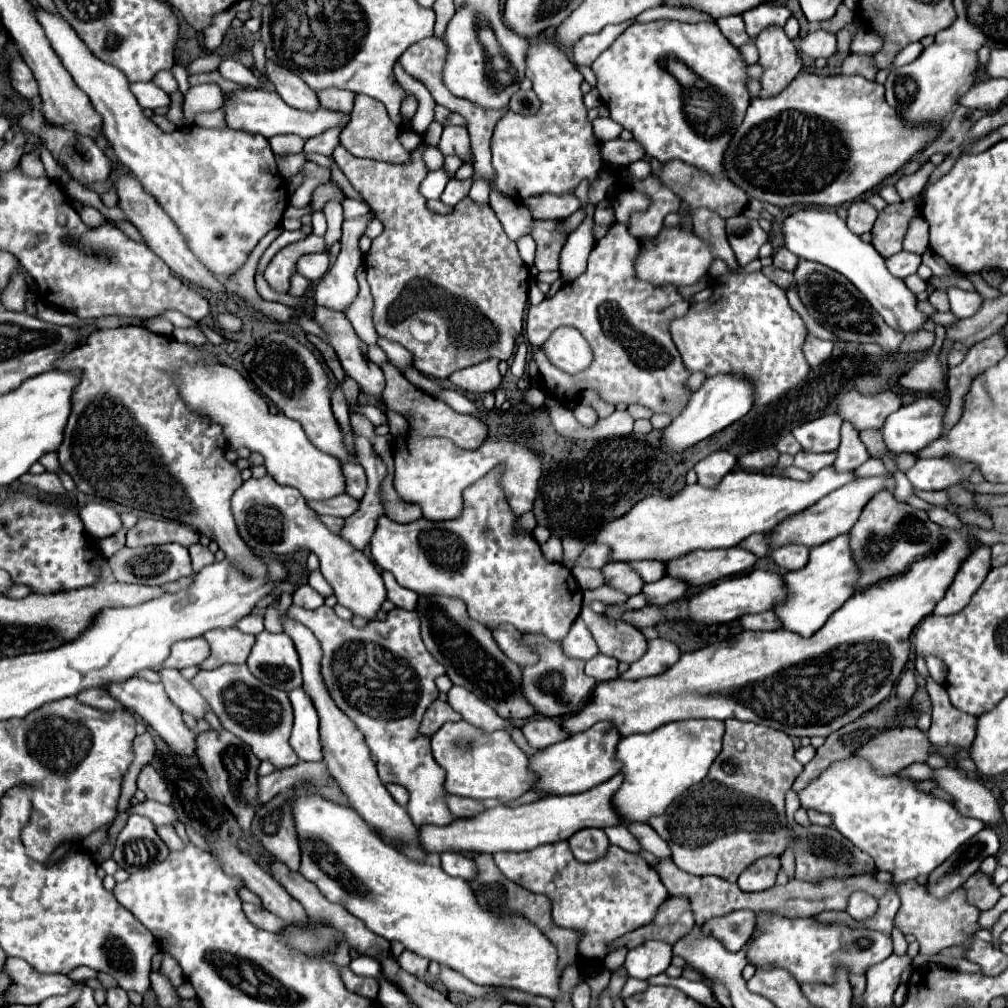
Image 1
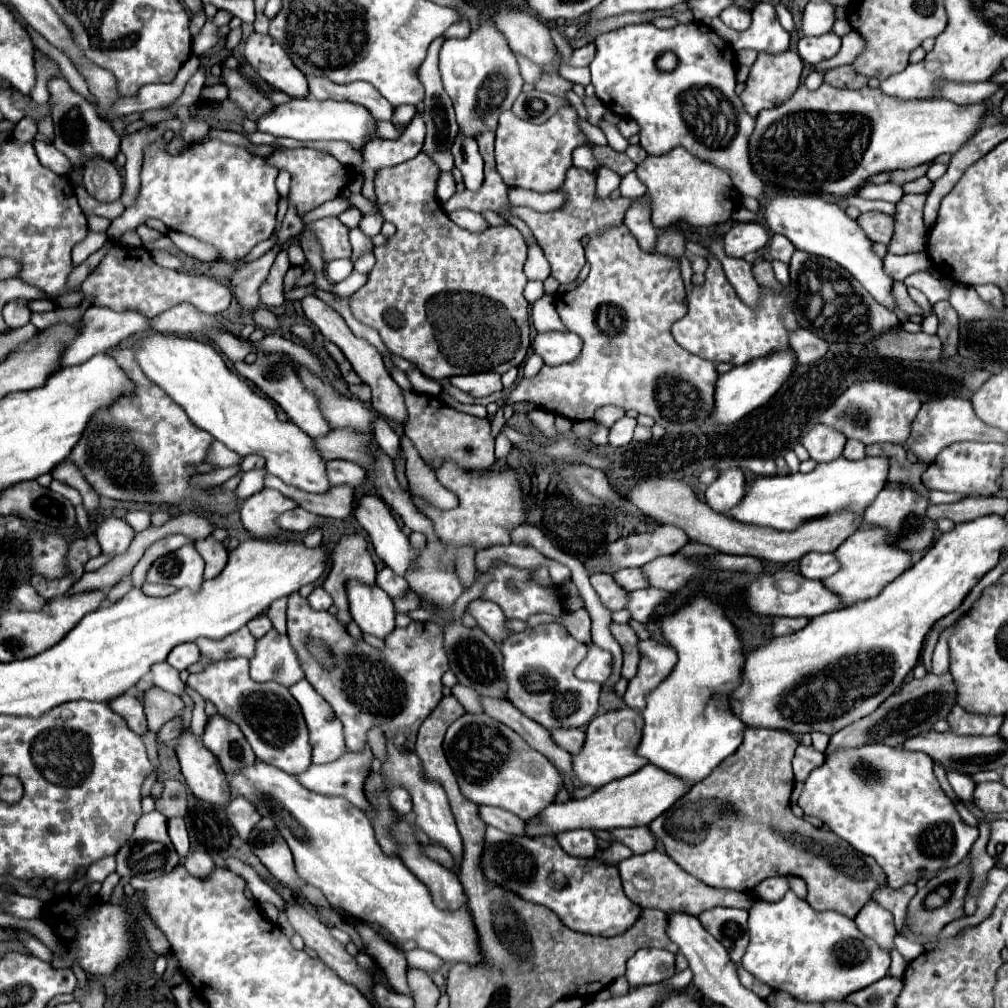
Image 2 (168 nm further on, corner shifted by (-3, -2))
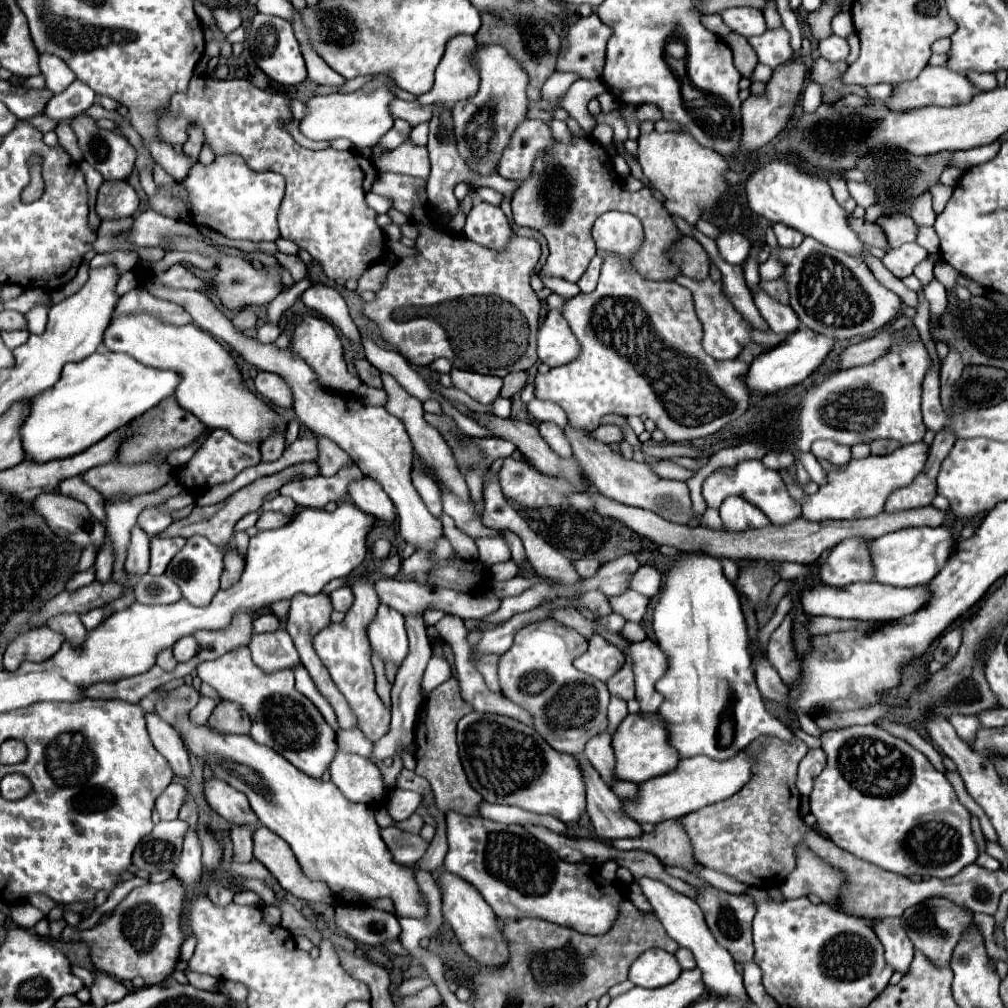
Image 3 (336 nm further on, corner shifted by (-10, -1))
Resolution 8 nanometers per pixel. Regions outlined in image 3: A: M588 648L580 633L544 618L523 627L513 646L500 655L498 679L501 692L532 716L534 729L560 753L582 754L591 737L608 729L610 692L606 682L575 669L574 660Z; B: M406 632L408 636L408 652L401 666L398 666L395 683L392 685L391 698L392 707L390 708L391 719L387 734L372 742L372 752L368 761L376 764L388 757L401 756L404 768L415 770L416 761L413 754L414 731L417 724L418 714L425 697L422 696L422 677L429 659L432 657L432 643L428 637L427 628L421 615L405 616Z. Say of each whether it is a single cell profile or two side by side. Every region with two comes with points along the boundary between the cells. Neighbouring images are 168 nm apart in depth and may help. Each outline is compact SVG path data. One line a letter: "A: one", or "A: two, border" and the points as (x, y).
A: one
B: one

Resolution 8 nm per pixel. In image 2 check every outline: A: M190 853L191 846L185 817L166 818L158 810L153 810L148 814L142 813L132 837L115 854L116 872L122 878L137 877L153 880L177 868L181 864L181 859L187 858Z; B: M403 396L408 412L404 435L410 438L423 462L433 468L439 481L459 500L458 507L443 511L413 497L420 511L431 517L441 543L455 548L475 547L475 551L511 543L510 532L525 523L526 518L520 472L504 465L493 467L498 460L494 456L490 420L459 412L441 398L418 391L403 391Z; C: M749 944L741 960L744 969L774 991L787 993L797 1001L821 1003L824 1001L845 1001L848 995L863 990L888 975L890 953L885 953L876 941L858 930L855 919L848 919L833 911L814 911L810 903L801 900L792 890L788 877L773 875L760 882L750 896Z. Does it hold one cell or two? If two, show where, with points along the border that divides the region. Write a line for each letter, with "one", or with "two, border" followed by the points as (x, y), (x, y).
A: two, border (169, 818), (167, 820), (167, 832), (180, 859)
B: two, border (492, 467), (485, 471), (469, 471), (447, 460), (434, 470)
C: two, border (789, 889), (778, 900), (773, 901), (752, 896)

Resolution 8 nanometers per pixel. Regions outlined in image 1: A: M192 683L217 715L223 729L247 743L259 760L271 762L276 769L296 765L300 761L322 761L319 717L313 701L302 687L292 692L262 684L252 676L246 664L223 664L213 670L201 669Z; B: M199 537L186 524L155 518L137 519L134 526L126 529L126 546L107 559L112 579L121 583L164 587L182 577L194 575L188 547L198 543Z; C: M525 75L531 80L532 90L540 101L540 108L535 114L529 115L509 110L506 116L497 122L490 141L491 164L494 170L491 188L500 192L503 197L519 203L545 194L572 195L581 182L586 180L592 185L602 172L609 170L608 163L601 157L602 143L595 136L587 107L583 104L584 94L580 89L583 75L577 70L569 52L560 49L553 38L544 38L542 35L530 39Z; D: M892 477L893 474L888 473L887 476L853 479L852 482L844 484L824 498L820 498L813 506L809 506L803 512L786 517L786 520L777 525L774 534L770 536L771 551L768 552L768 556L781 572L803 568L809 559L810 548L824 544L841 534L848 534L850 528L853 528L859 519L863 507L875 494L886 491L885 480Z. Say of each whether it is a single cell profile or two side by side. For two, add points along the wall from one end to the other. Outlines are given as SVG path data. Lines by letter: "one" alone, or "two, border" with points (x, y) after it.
A: two, border (288, 692), (287, 695), (293, 713), (288, 744), (300, 760)
B: two, border (126, 546), (135, 547), (139, 545), (176, 542), (187, 547)
C: one
D: two, border (771, 549), (784, 543), (796, 542), (805, 545), (809, 549)

